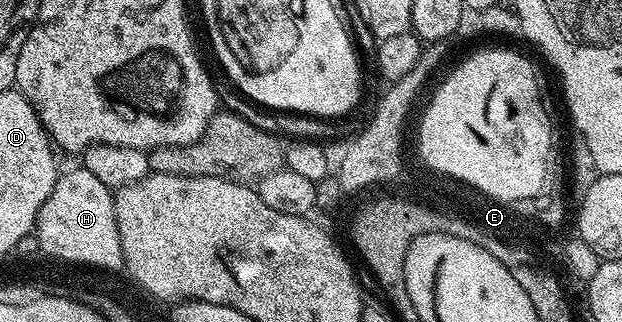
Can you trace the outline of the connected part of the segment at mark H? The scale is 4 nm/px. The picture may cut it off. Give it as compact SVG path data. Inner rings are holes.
M82 167L62 174L56 181L49 199L41 203L33 232L40 240L42 252L57 261L71 261L98 269L124 268L121 237L117 231L115 193L97 175Z

